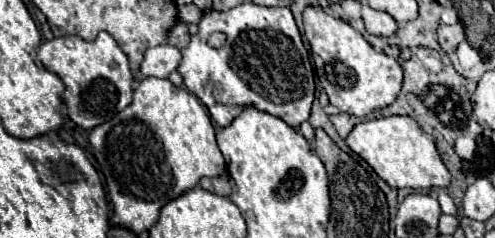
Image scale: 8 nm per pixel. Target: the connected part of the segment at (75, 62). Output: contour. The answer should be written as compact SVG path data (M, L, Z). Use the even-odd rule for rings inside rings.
M99 32L91 42L85 42L79 36L45 40L37 50L37 58L49 72L55 72L63 80L65 92L61 98L67 108L67 116L75 122L75 126L83 130L91 130L111 120L117 112L131 104L133 78L129 60L107 32Z

